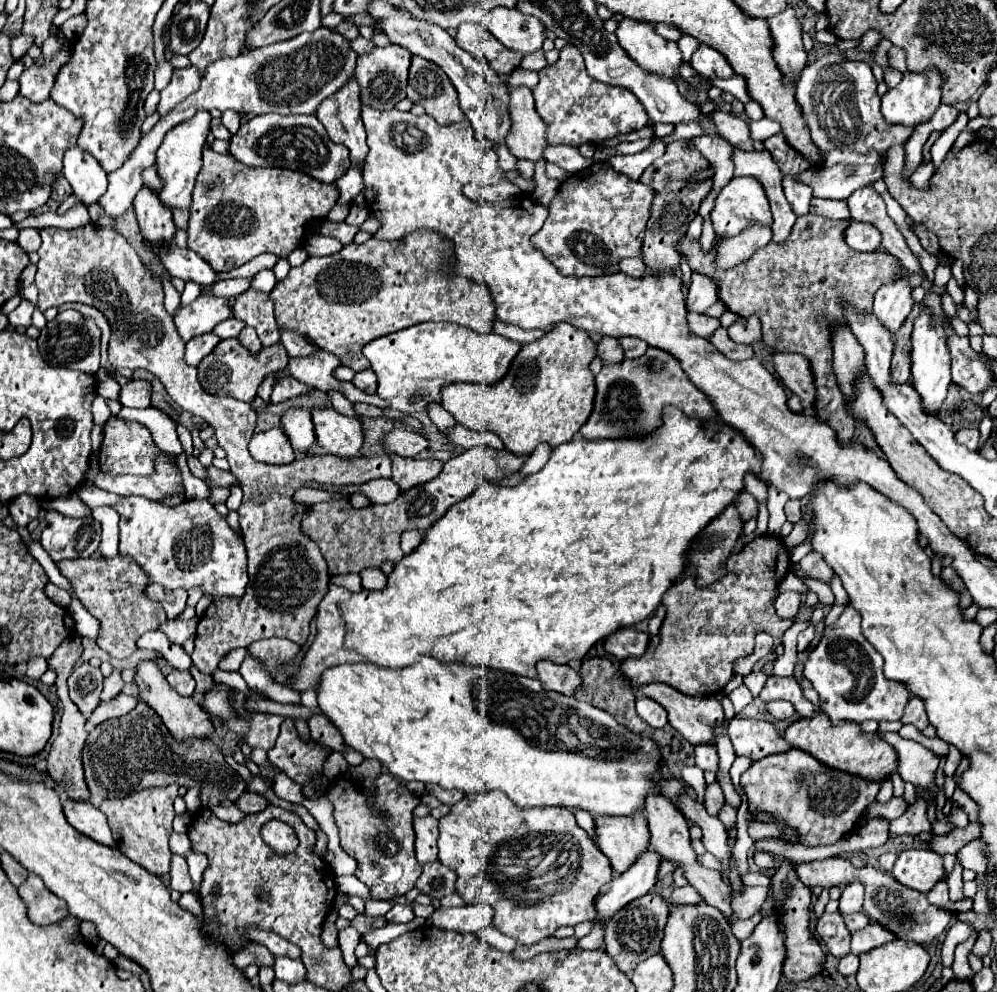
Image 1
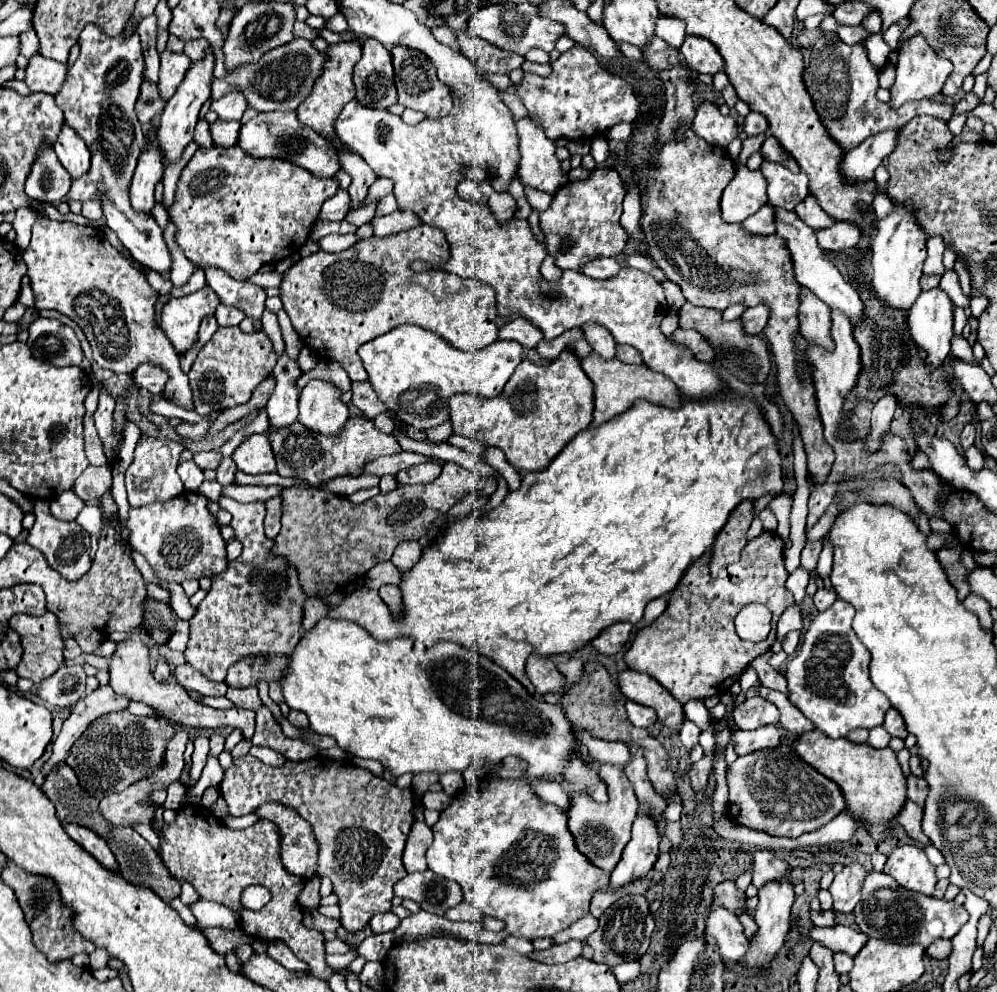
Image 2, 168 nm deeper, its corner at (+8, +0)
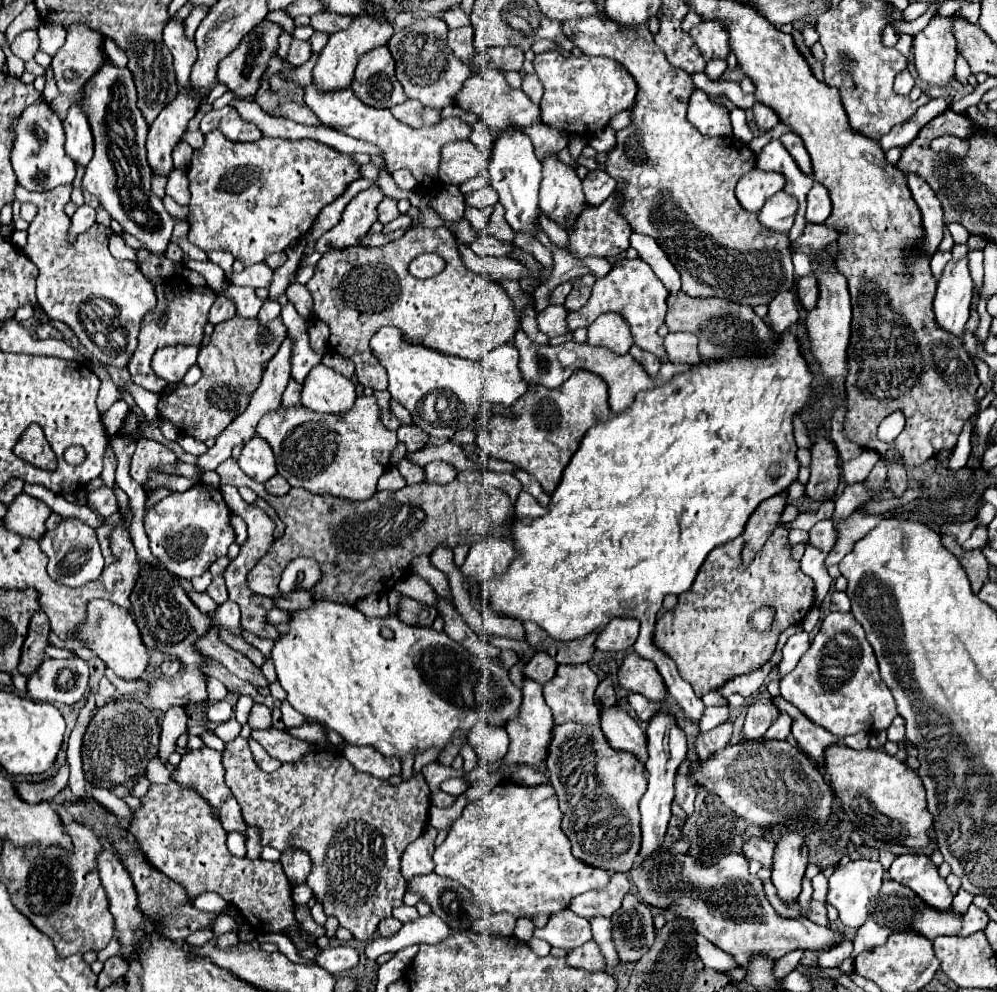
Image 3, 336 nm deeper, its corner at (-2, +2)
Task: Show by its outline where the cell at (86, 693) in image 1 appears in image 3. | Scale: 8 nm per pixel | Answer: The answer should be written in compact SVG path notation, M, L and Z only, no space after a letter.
M46 659L46 663L42 663L38 667L38 671L28 677L28 695L34 701L74 705L76 701L80 701L86 695L88 679L90 679L90 669L84 659L66 659L66 661Z

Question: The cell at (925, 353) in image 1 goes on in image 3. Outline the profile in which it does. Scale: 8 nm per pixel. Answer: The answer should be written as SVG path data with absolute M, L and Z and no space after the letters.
M968 259L950 261L938 281L934 297L934 315L938 327L952 335L964 335L966 321L970 317L972 279L968 273Z

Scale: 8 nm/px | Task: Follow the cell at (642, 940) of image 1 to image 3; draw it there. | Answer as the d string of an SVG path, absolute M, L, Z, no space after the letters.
M628 893L622 901L622 907L612 915L612 941L616 945L620 961L638 961L654 943L654 923L652 923L652 911L646 903L642 903L636 895Z

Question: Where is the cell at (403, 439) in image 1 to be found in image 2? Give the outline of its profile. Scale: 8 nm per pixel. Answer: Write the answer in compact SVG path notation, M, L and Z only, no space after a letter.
M350 417L338 435L314 433L308 427L304 427L300 421L294 421L292 425L280 429L270 425L268 439L278 465L276 469L278 475L300 479L308 487L322 487L326 481L342 475L360 477L366 463L374 461L380 455L394 455L402 451L394 435L380 433L374 427L374 423L366 417Z

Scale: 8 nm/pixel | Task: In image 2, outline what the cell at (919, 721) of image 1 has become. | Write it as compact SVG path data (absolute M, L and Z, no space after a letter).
M890 709L890 711L886 713L886 719L884 719L884 725L882 725L882 727L890 733L890 737L906 739L906 735L908 735L908 731L904 729L904 721L902 721L900 713L896 713L896 709Z

